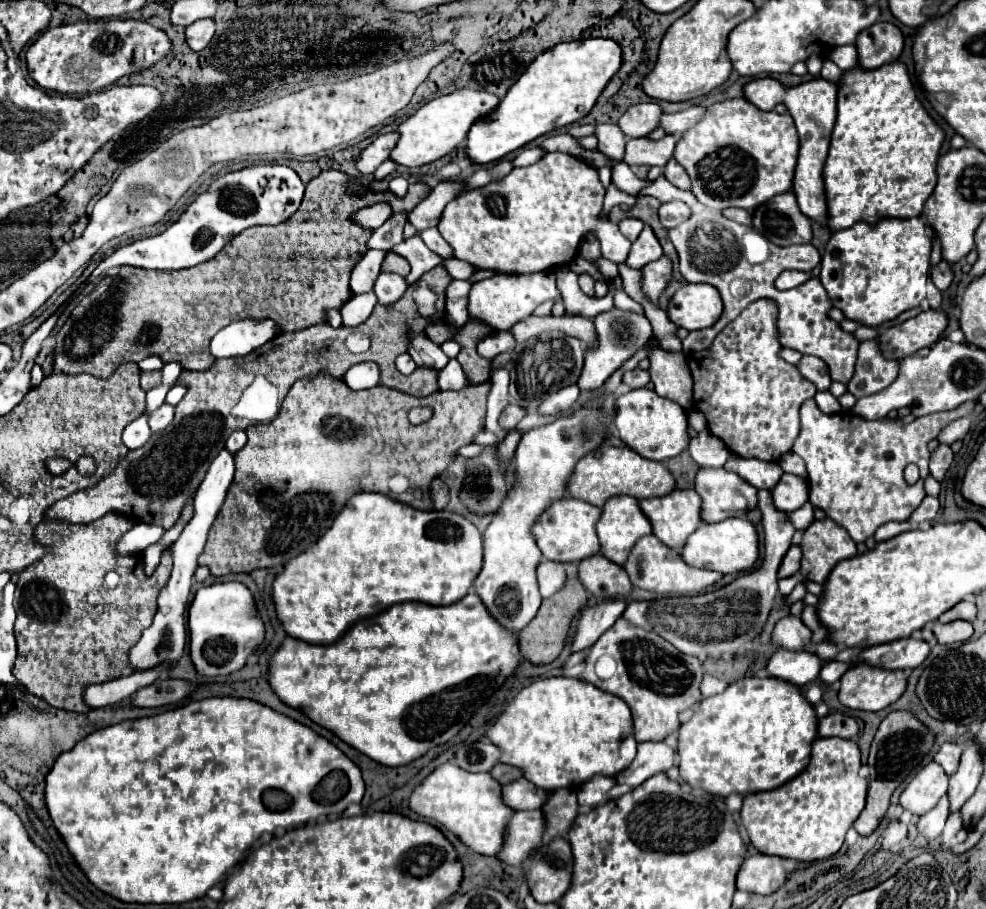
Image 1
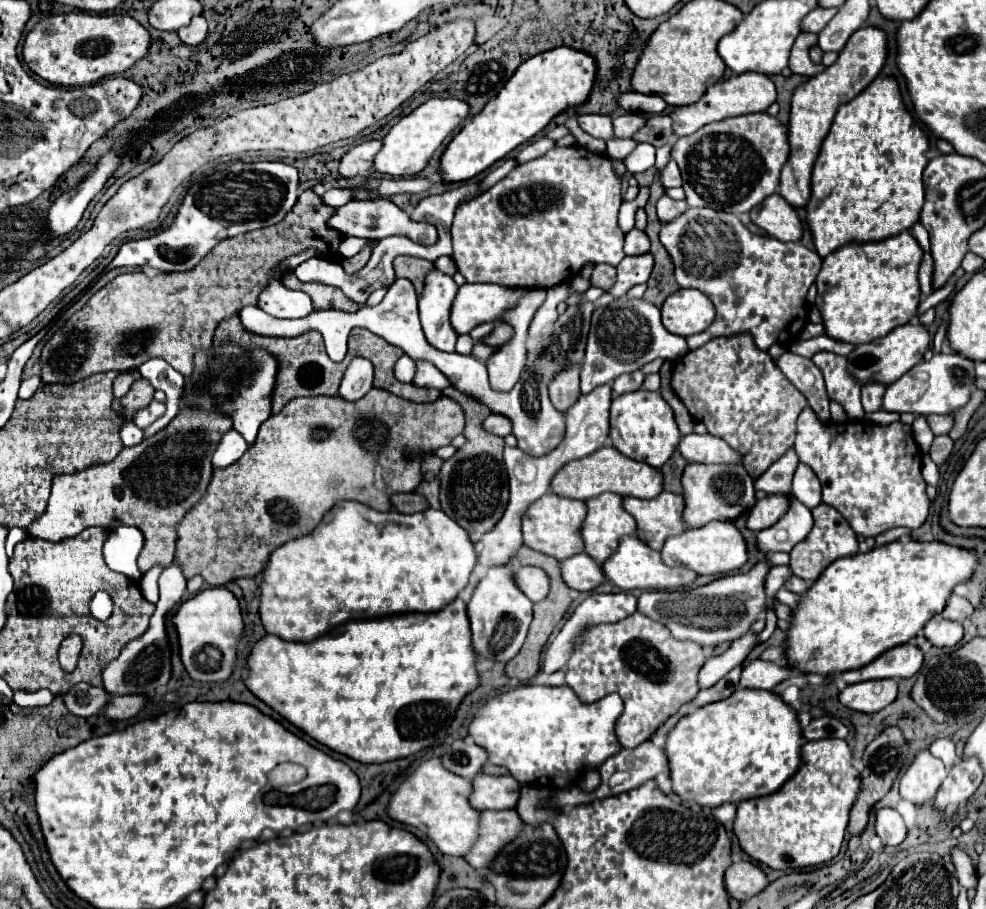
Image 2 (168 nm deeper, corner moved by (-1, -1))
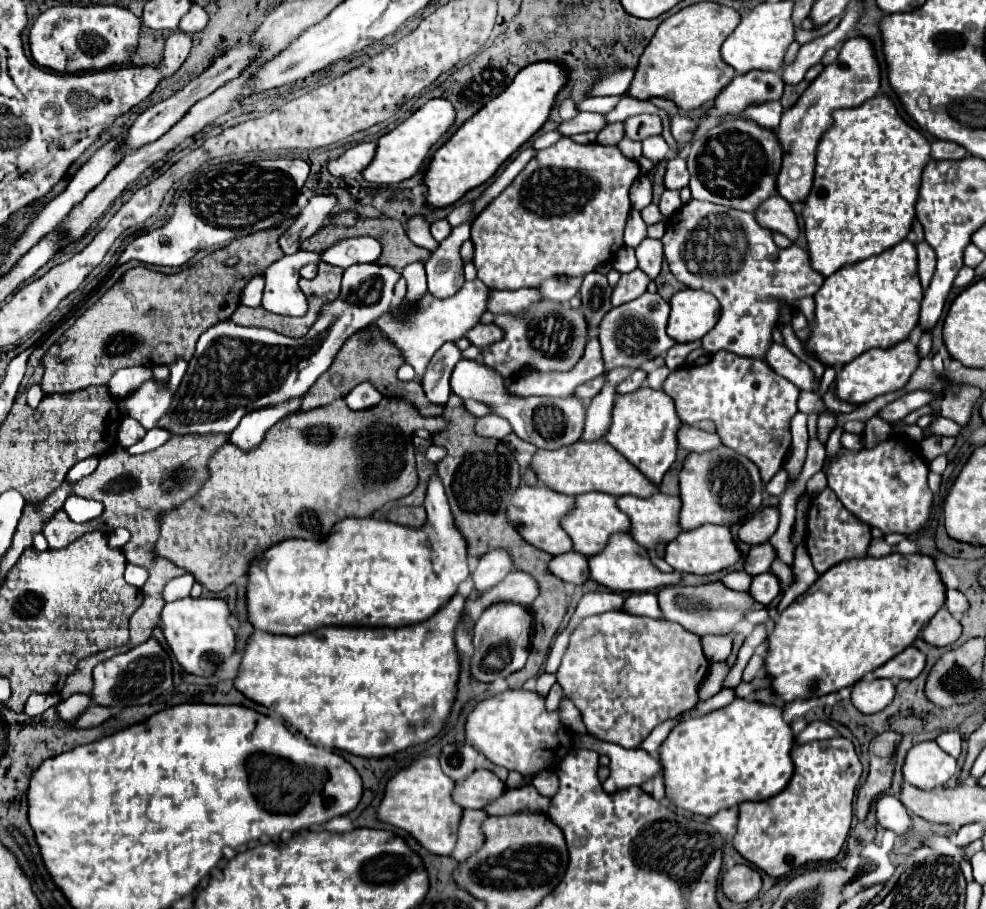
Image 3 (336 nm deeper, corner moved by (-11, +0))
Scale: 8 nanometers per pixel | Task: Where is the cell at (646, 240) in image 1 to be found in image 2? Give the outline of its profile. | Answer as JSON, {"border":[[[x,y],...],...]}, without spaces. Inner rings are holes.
{"border":[[[651,253],[623,257],[623,261],[617,265],[617,281],[609,293],[613,297],[623,297],[629,287],[633,287],[637,283],[645,283],[649,279],[653,265],[655,265],[655,259]]]}

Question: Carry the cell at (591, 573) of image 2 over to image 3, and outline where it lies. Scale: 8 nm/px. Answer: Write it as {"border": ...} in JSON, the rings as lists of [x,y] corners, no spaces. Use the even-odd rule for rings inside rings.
{"border":[[[573,550],[553,556],[549,562],[549,572],[567,584],[583,584],[589,580],[589,574],[585,572],[585,560],[585,556]]]}

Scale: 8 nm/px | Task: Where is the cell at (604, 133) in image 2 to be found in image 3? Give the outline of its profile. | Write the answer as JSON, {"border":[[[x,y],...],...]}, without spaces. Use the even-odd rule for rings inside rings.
{"border":[[[579,112],[573,120],[569,122],[561,122],[557,126],[557,132],[561,136],[573,136],[573,134],[583,134],[583,132],[599,132],[601,128],[605,128],[605,118],[601,114],[593,114],[593,112]]]}

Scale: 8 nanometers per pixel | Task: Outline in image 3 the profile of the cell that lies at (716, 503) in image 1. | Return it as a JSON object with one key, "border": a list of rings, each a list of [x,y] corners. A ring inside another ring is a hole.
{"border":[[[719,446],[703,454],[691,452],[685,458],[679,472],[679,498],[681,530],[695,530],[703,524],[733,526],[747,520],[761,508],[763,482],[759,476],[759,468],[747,456],[741,456],[727,446]]]}

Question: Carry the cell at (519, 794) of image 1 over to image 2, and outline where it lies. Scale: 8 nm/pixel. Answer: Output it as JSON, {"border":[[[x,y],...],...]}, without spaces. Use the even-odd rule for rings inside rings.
{"border":[[[479,775],[473,779],[475,791],[471,795],[471,803],[479,809],[515,809],[521,797],[521,783],[515,781],[511,775],[505,777],[491,777]]]}

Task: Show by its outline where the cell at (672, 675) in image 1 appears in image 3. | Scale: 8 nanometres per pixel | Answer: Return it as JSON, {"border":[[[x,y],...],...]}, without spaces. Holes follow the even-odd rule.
{"border":[[[615,610],[587,616],[573,628],[569,646],[557,670],[557,684],[565,698],[579,708],[583,724],[591,736],[623,748],[637,748],[657,724],[677,718],[697,704],[697,690],[707,672],[709,660],[703,654],[701,638],[697,634],[687,632],[677,622],[649,620],[645,616]]]}

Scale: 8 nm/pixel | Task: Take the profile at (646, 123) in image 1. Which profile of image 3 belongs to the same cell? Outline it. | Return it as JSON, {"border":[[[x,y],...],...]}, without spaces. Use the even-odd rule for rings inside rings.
{"border":[[[615,122],[615,124],[609,124],[605,126],[599,136],[597,136],[597,144],[619,144],[619,140],[625,136],[625,130],[623,130],[623,122]]]}

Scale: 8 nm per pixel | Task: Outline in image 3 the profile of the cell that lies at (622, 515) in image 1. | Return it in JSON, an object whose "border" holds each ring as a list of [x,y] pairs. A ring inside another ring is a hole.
{"border":[[[589,492],[589,494],[575,496],[575,504],[571,512],[567,512],[561,518],[561,526],[573,540],[573,550],[583,556],[591,556],[593,552],[599,552],[607,544],[613,532],[627,532],[629,518],[621,514],[619,508],[615,508],[615,496],[601,494],[601,492]]]}

